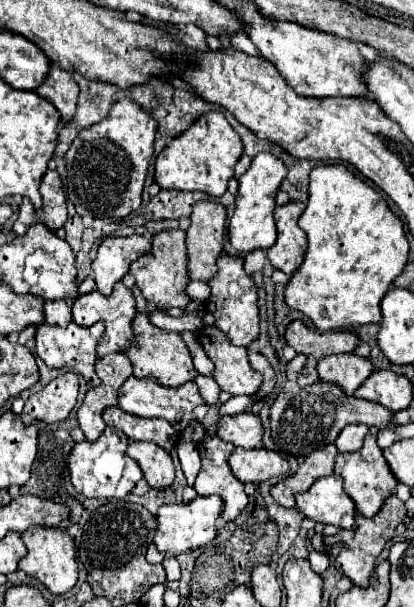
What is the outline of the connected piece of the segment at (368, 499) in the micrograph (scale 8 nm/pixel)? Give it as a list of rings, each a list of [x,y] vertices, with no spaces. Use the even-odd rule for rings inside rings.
[[[367,434],[363,440],[363,446],[357,452],[339,452],[337,460],[335,460],[335,474],[339,474],[343,478],[343,490],[349,494],[349,498],[355,502],[357,512],[361,512],[363,516],[375,516],[375,512],[379,512],[385,496],[389,496],[393,492],[393,488],[397,486],[395,478],[391,476],[391,470],[387,468],[387,462],[383,460],[383,452],[375,442],[375,436]]]

